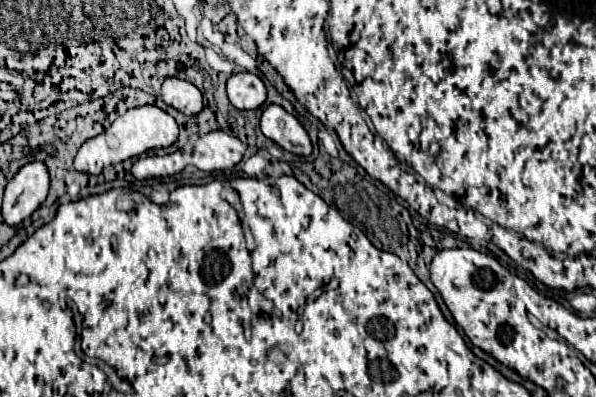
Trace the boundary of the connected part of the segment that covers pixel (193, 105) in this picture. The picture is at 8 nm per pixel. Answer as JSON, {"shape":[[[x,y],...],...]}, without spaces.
{"shape":[[[175,77],[165,79],[163,89],[161,89],[161,99],[167,105],[181,111],[183,115],[199,115],[203,109],[201,91],[193,83],[187,83],[187,81],[175,79]]]}

